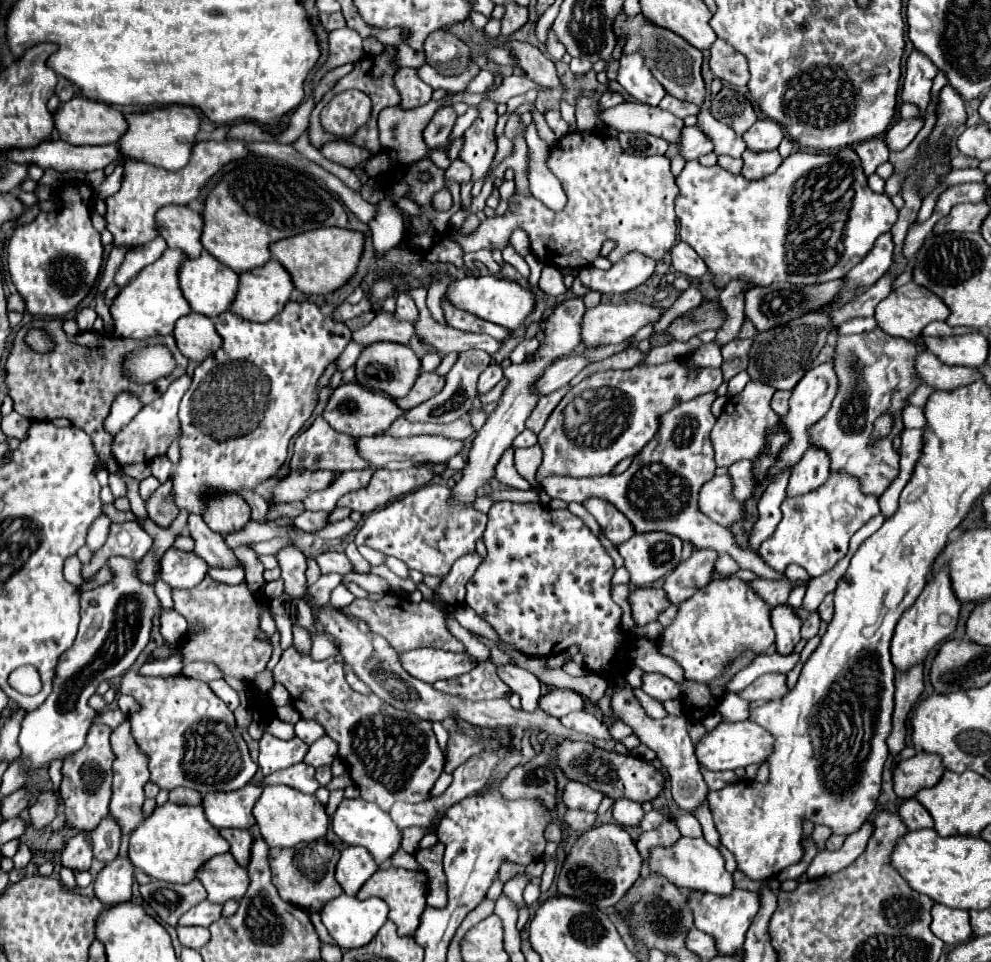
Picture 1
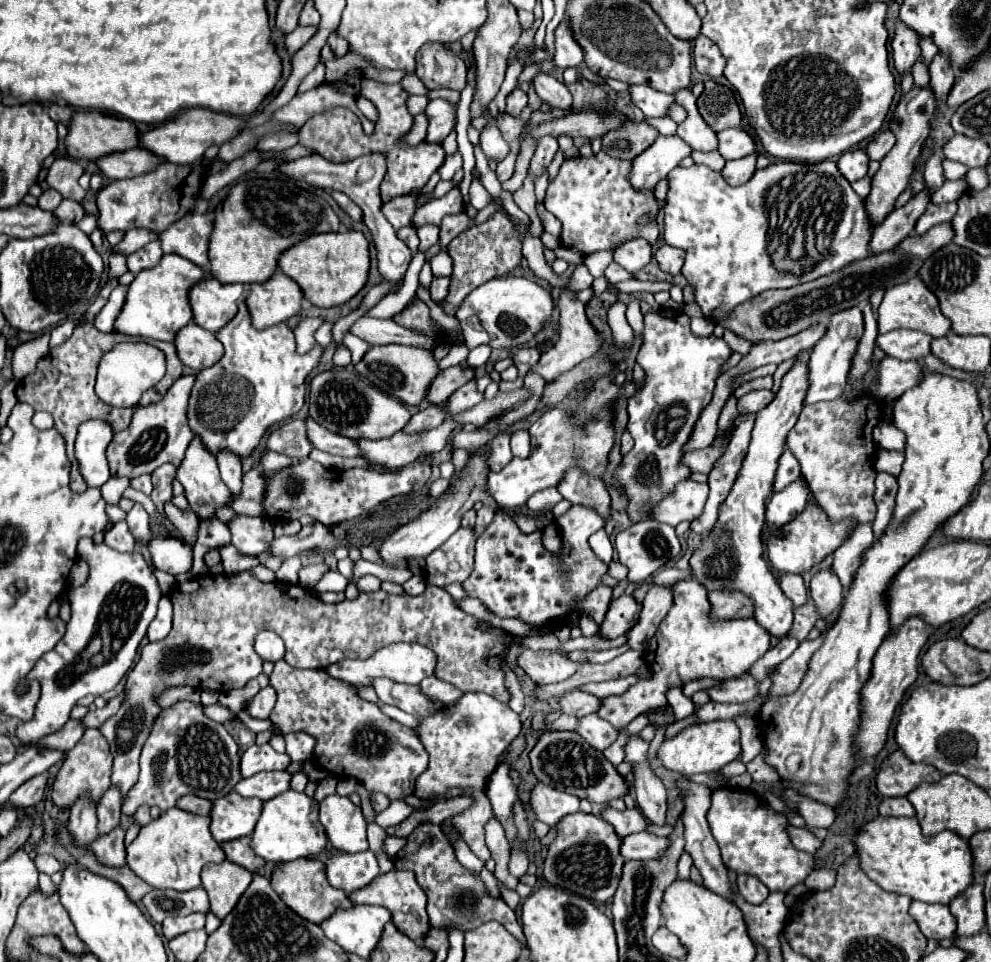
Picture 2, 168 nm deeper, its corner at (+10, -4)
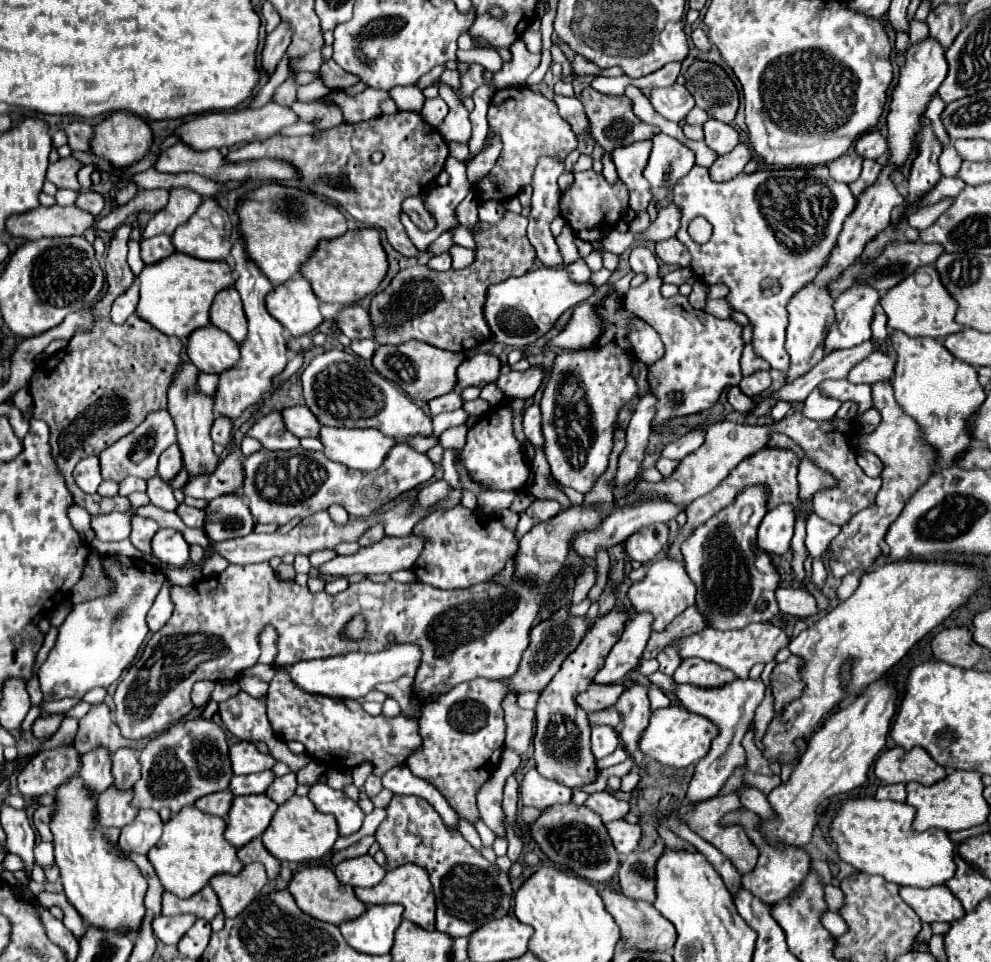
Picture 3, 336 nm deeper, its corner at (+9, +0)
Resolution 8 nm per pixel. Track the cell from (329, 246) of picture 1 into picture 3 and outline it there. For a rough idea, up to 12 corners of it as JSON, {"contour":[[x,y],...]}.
{"contour":[[373,227],[321,241],[299,271],[317,299],[353,305],[379,287]]}

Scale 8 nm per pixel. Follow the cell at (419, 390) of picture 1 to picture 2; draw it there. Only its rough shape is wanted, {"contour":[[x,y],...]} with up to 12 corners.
{"contour":[[444,369],[428,389],[430,403],[444,403],[476,377],[476,369]]}

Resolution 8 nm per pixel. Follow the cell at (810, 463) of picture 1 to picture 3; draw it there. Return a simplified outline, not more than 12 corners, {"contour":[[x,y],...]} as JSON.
{"contour":[[777,505],[759,525],[757,545],[783,555],[795,527],[793,505]]}

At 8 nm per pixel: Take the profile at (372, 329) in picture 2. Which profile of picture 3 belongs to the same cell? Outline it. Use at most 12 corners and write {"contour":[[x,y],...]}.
{"contour":[[361,305],[341,307],[335,323],[349,339],[373,339]]}

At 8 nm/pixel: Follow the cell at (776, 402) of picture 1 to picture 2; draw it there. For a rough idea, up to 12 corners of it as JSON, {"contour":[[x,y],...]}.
{"contour":[[768,389],[738,399],[738,413],[756,413],[774,397]]}

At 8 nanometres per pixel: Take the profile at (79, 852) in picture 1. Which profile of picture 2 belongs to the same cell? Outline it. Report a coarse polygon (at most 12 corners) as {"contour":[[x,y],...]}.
{"contour":[[82,795],[70,807],[68,831],[76,845],[98,833],[96,803]]}

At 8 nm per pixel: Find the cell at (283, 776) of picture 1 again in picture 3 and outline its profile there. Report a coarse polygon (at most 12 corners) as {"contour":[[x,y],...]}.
{"contour":[[273,771],[235,775],[233,795],[265,793],[275,781]]}

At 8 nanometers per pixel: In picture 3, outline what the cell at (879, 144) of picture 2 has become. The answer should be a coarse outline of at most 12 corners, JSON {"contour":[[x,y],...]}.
{"contour":[[869,131],[855,149],[863,159],[877,159],[887,151],[885,135]]}

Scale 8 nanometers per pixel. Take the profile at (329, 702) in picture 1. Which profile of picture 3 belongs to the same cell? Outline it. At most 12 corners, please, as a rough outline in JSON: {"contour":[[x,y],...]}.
{"contour":[[285,667],[267,715],[329,767],[377,777],[421,745],[417,717],[297,689]]}

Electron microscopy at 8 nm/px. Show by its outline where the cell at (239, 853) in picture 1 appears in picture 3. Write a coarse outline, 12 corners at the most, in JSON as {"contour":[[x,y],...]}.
{"contour":[[259,837],[237,851],[241,863],[259,861],[265,865],[269,879],[279,873],[279,859],[275,859]]}

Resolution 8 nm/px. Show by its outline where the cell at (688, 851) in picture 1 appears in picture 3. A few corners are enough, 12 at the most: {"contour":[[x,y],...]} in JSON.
{"contour":[[627,821],[607,823],[619,855],[639,847],[641,825]]}

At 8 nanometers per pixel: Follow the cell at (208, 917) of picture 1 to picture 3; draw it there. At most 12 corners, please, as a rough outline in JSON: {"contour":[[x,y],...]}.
{"contour":[[193,915],[157,917],[155,935],[167,943],[177,941],[193,927]]}

